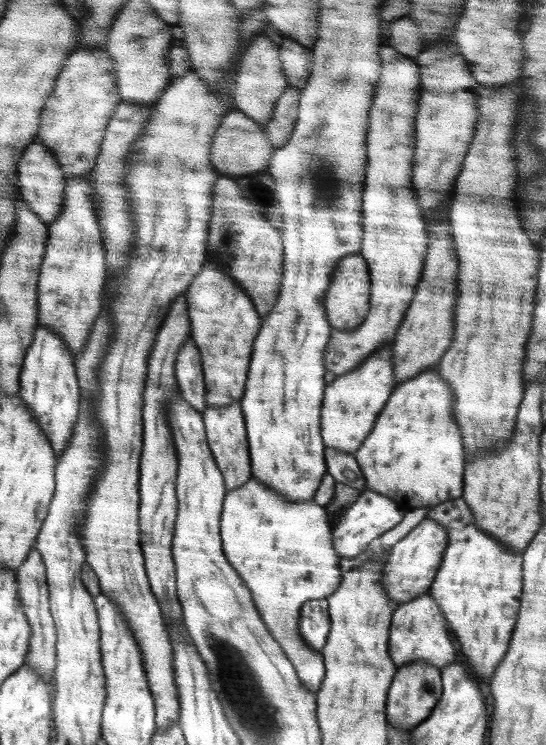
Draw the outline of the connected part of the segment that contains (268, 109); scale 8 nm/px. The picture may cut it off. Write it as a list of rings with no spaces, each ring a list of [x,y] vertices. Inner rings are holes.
[[[266,34],[252,37],[252,42],[244,51],[238,62],[239,68],[235,76],[234,98],[235,108],[253,118],[260,126],[266,128],[275,112],[276,101],[286,92],[282,55],[279,46],[270,41]]]

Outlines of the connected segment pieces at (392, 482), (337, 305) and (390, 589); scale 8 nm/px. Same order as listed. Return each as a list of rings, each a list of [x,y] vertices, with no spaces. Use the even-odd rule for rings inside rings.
[[[435,368],[424,369],[420,376],[412,380],[397,384],[390,400],[383,412],[380,412],[378,421],[370,436],[363,445],[353,454],[363,473],[366,489],[384,494],[394,499],[405,511],[411,508],[420,508],[442,505],[446,501],[454,501],[463,494],[464,462],[466,462],[466,448],[463,444],[463,431],[454,422],[454,392],[450,383],[442,378]]]
[[[356,253],[350,257],[344,257],[334,272],[334,277],[331,280],[331,288],[327,290],[327,318],[332,320],[330,323],[334,329],[350,331],[358,328],[364,322],[370,308],[370,288],[371,280],[368,263],[363,255]]]
[[[424,517],[408,535],[391,547],[383,572],[383,586],[392,597],[392,601],[396,604],[408,603],[432,586],[446,546],[448,546],[448,531],[443,523]]]

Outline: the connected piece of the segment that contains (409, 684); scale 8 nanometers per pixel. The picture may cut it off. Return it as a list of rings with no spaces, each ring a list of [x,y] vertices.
[[[412,661],[399,666],[387,696],[387,722],[390,727],[410,729],[426,721],[442,700],[440,694],[443,682],[440,682],[440,679],[440,668],[426,661]]]

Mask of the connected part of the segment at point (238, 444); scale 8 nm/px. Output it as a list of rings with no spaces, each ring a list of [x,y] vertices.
[[[234,401],[224,407],[209,407],[204,413],[204,419],[207,424],[211,448],[216,455],[220,469],[224,471],[227,492],[232,491],[232,489],[239,489],[240,486],[246,485],[246,482],[251,480],[249,445],[243,407],[240,406],[240,401]]]

